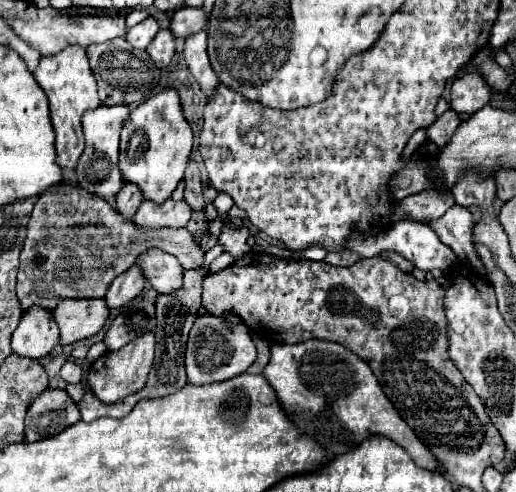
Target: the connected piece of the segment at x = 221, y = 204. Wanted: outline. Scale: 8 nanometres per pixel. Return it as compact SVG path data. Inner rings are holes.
M219 193L219 195L215 197L213 205L215 205L215 209L217 209L219 215L225 215L225 213L233 207L233 199L231 199L227 193Z

